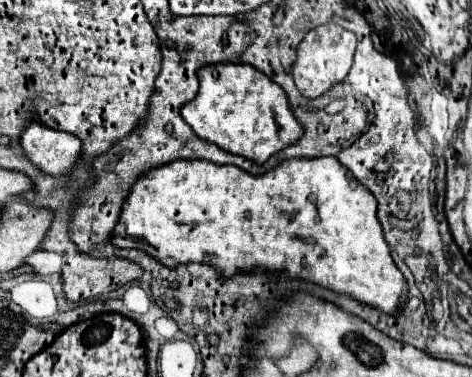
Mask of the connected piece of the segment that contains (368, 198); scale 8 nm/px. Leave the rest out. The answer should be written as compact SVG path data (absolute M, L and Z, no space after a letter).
M315 157L315 159L289 159L285 163L281 163L277 169L265 173L265 175L259 175L259 177L253 177L249 173L245 173L243 169L239 167L233 167L233 165L215 165L211 161L173 161L169 165L163 165L163 167L157 167L153 171L149 171L145 177L139 179L139 183L131 189L127 201L125 201L125 207L121 211L121 217L119 217L119 223L115 225L115 231L113 231L113 241L117 247L133 247L133 249L141 249L145 253L149 253L151 257L155 257L157 261L161 261L165 267L179 267L179 265L187 265L187 263L207 263L211 265L221 277L229 279L229 277L235 277L237 273L243 275L243 273L251 273L253 269L261 269L261 271L271 271L271 273L285 273L287 277L293 277L293 279L301 279L301 281L307 281L307 283L317 283L321 287L327 287L335 293L341 293L341 295L347 295L363 305L369 305L369 307L375 307L387 315L393 315L393 317L399 317L401 313L401 303L403 303L403 295L407 295L407 281L403 277L403 273L397 269L393 257L391 257L391 251L389 251L389 245L383 237L383 227L381 227L381 221L377 217L377 201L373 197L371 191L367 191L355 177L349 169L345 169L335 157Z

